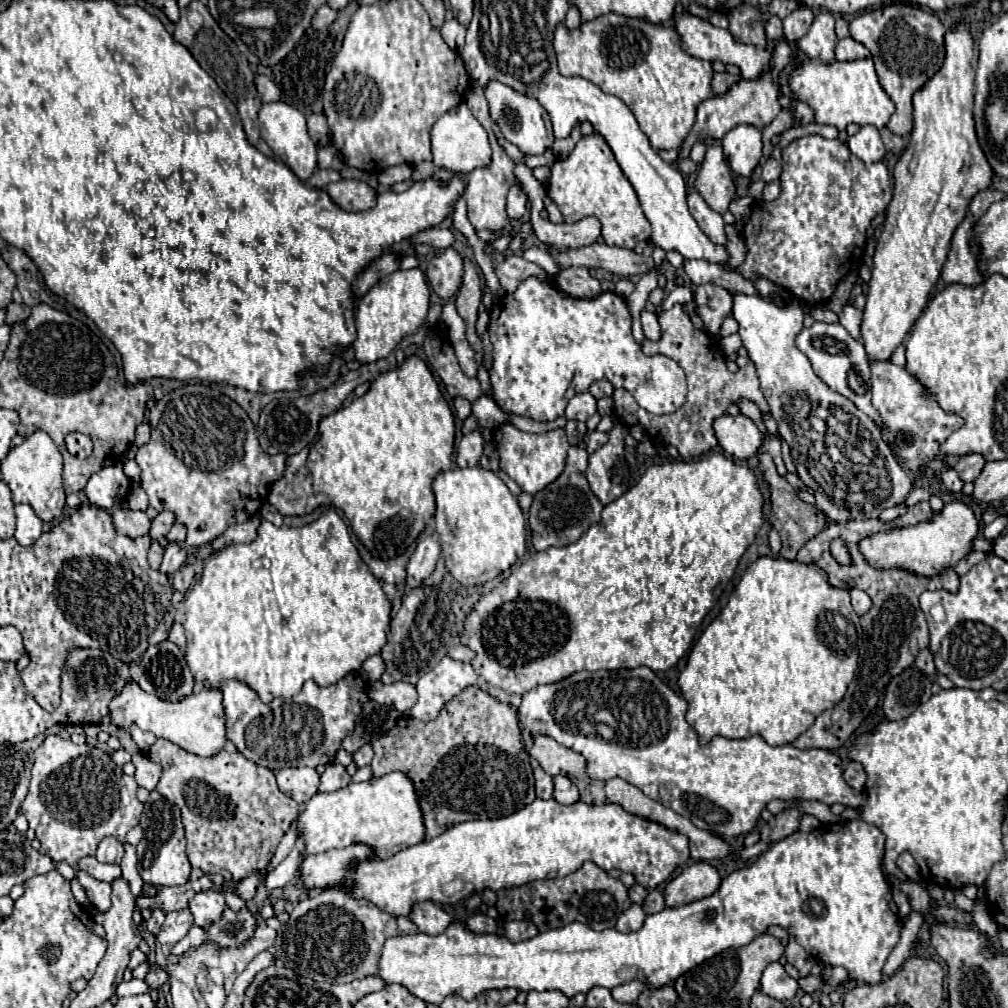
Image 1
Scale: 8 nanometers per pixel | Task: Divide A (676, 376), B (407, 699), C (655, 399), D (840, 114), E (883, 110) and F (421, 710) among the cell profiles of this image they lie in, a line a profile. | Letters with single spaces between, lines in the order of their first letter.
A C
B
D E
F

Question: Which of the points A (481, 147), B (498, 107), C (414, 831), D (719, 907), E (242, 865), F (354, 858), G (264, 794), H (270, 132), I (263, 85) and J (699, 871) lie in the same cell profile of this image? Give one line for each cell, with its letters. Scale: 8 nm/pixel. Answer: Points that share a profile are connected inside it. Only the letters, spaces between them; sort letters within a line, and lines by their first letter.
A
B
C
D
E G
F
H
I
J

